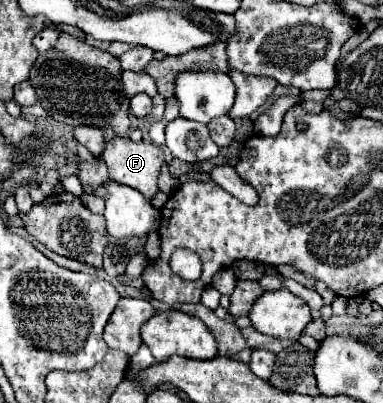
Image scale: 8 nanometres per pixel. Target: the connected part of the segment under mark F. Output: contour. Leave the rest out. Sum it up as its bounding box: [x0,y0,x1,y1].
[102,137,164,201]

